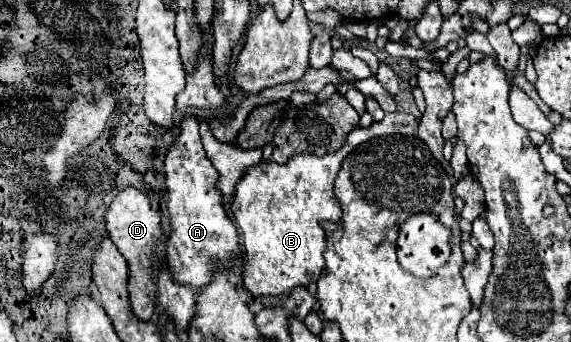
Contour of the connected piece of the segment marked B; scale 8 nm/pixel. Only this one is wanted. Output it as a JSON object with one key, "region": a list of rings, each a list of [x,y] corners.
{"region":[[[388,113],[382,121],[372,123],[362,129],[356,127],[344,141],[344,145],[332,155],[294,155],[284,165],[276,161],[262,161],[246,169],[246,173],[236,183],[236,193],[232,199],[232,215],[240,233],[244,235],[244,265],[242,279],[244,287],[252,295],[286,295],[292,287],[308,287],[318,279],[324,269],[324,249],[326,237],[320,227],[322,219],[336,221],[340,219],[340,205],[332,199],[332,187],[336,171],[344,155],[358,147],[360,143],[382,137],[382,135],[412,135],[416,133],[418,123],[414,115],[406,113]]]}

